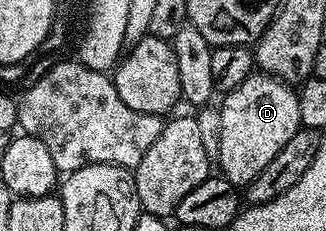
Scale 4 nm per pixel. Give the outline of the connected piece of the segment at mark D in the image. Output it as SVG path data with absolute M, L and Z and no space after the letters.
M254 74L247 77L235 90L224 93L222 100L225 101L220 101L219 107L223 118L223 138L220 139L216 163L221 166L219 172L225 179L238 186L246 186L279 154L279 150L286 146L291 136L302 129L299 98L297 92L284 80L276 80L273 76L264 74Z

